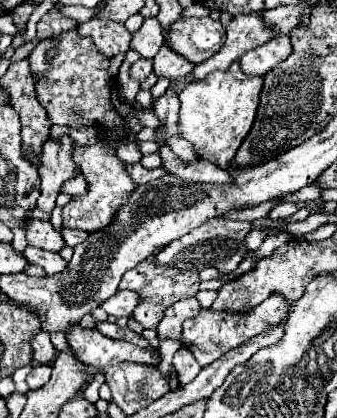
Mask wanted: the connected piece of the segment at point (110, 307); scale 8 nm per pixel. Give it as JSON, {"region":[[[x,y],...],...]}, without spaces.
{"region":[[[116,291],[110,299],[106,299],[100,307],[110,315],[110,317],[130,317],[134,307],[138,305],[138,293],[134,291]]]}

